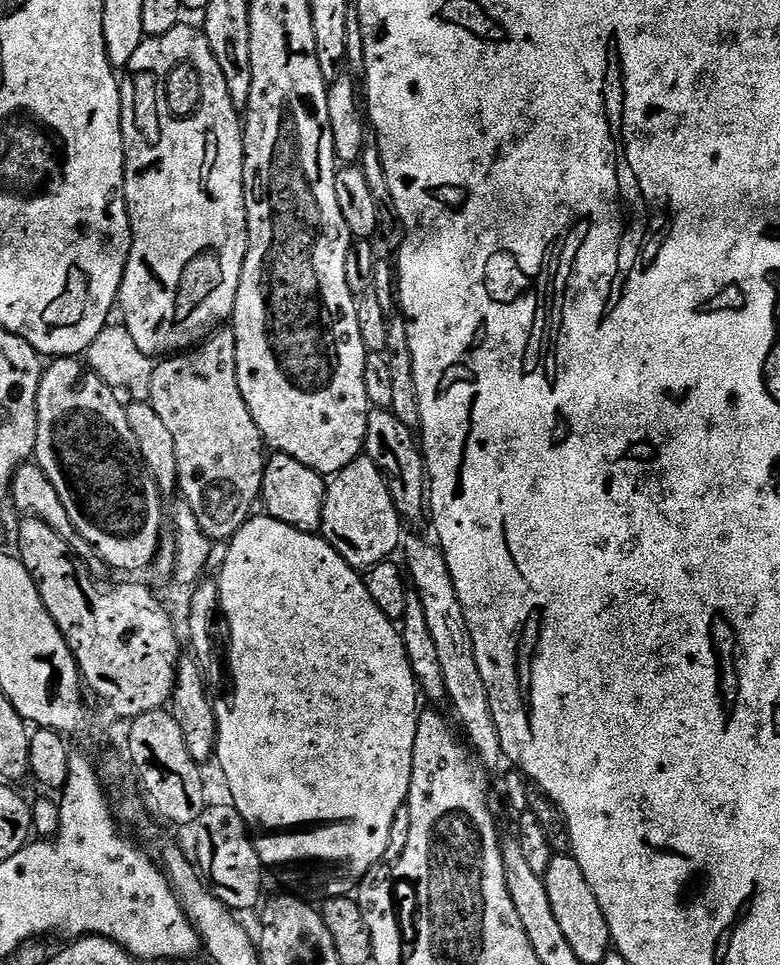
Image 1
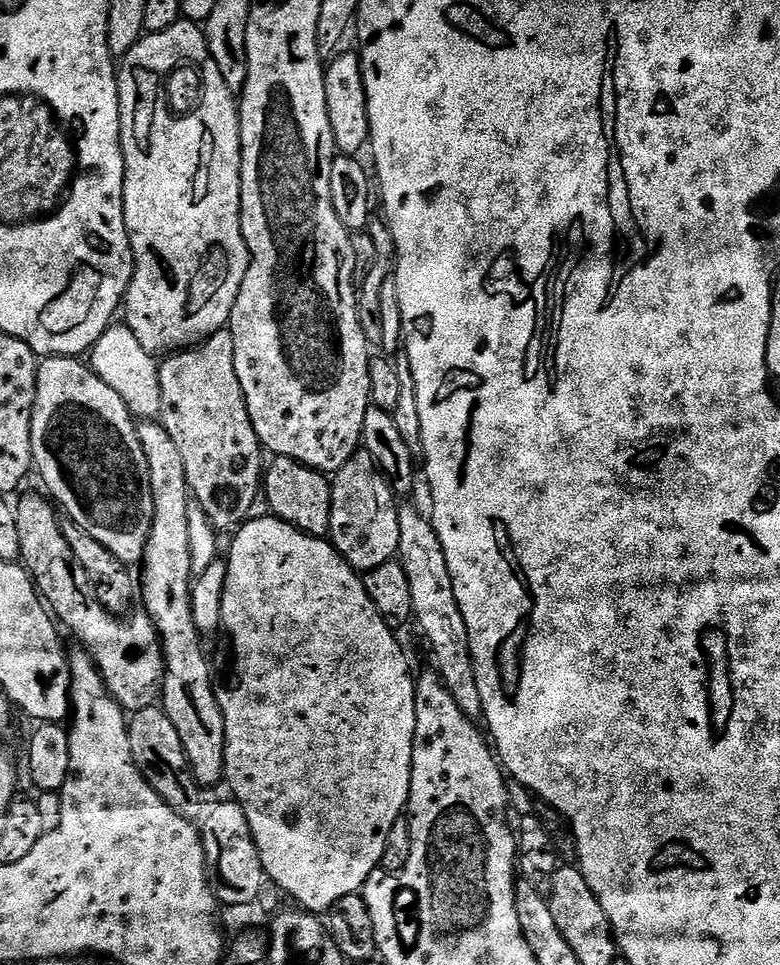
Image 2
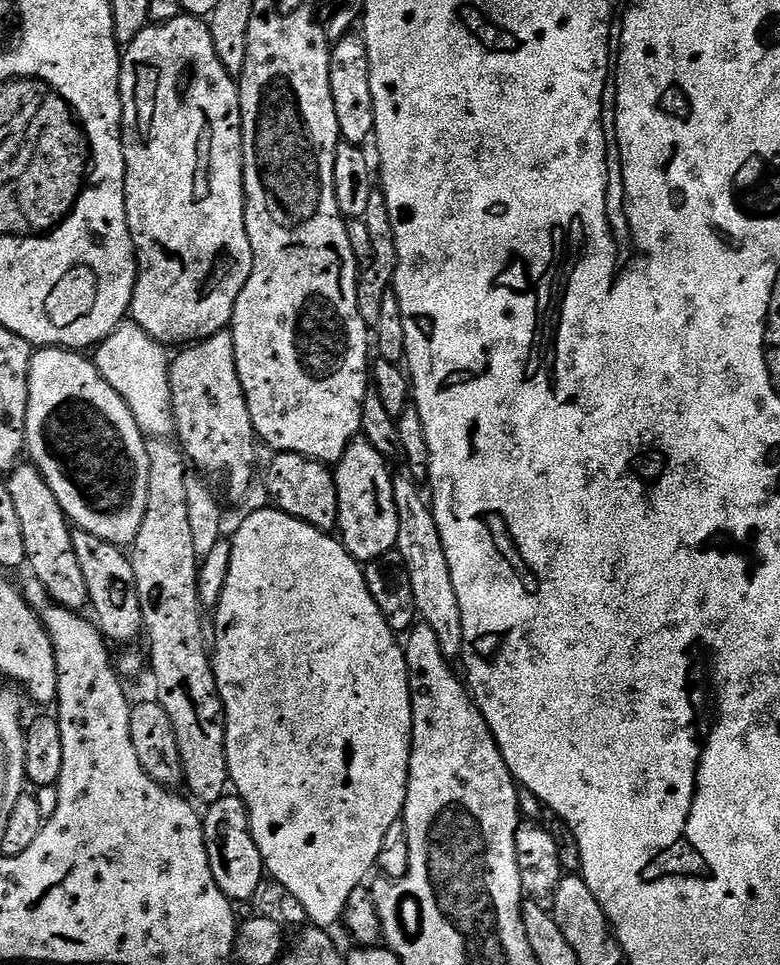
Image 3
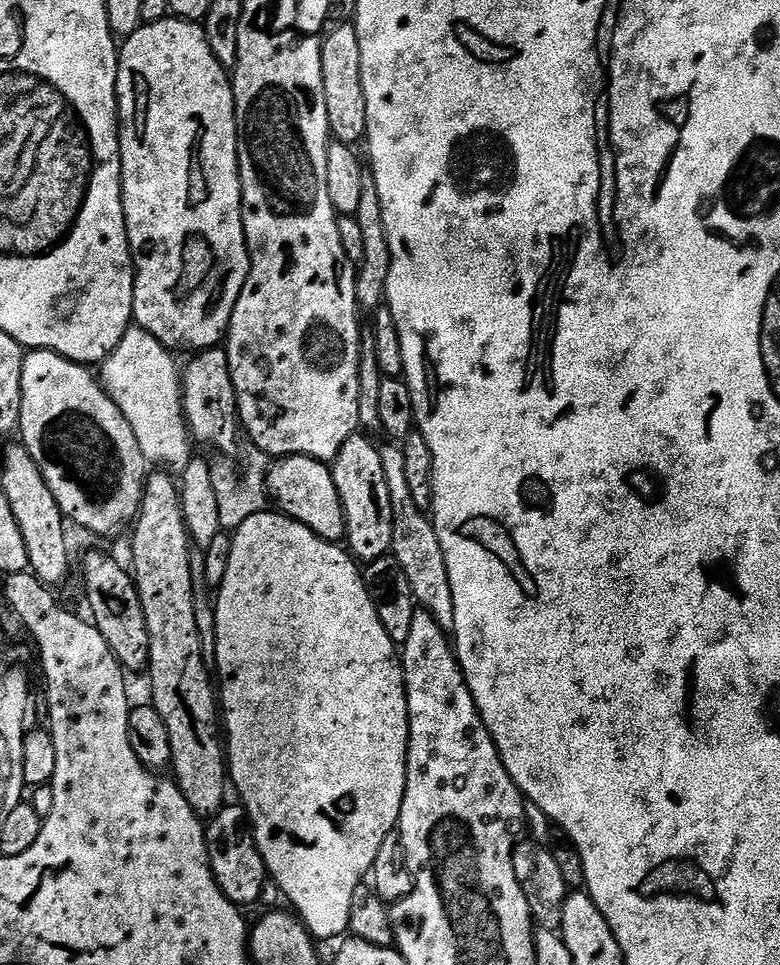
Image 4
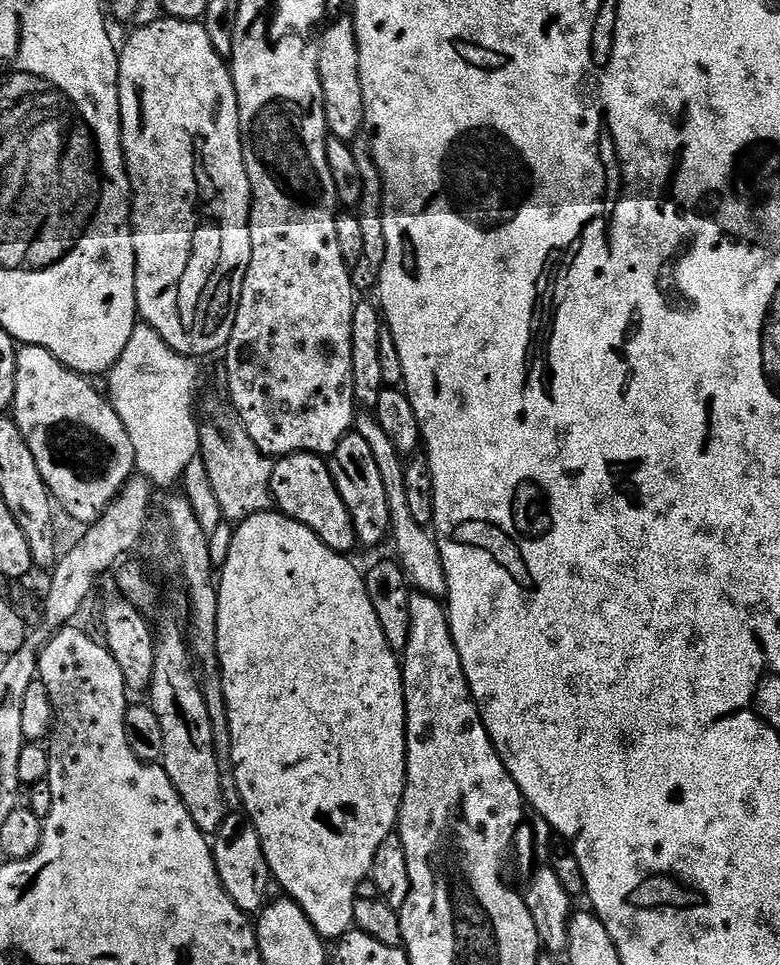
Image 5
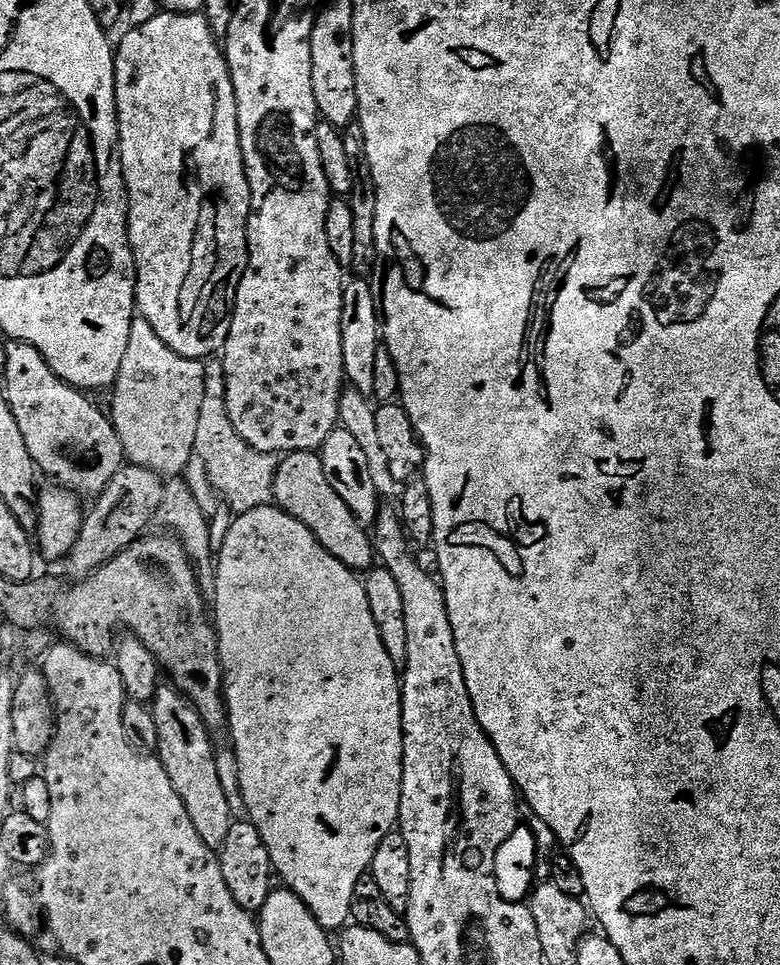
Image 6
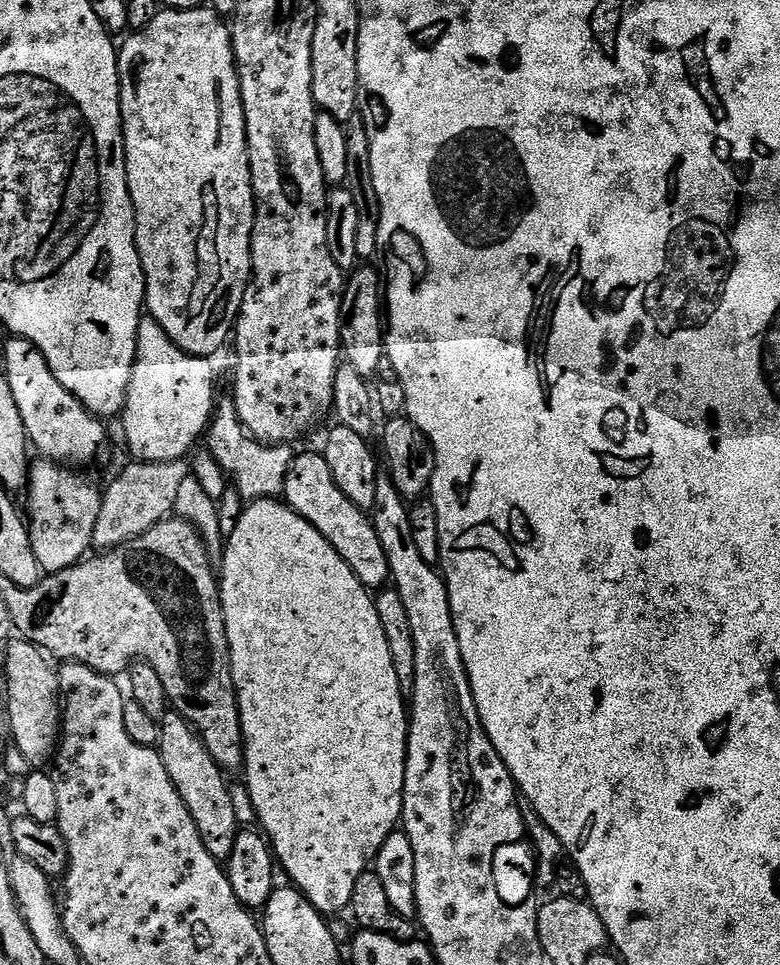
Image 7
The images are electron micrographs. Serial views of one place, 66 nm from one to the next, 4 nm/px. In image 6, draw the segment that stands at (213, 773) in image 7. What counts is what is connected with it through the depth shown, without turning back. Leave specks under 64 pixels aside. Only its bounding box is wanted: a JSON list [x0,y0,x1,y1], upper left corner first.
[150,686,234,850]

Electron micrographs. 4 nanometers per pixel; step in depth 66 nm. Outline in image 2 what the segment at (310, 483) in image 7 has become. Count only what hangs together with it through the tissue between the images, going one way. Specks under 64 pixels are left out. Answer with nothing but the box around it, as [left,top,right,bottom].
[262,456,332,538]

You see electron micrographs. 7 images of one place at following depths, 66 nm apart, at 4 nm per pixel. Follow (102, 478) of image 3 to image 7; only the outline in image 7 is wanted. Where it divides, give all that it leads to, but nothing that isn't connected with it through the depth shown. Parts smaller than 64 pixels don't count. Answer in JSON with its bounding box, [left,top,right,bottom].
[2,338,108,466]

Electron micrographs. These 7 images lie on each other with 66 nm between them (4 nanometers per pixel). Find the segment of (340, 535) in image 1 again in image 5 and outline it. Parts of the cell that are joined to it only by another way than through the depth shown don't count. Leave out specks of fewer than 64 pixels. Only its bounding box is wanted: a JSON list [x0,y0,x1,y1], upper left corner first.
[327,430,392,548]

